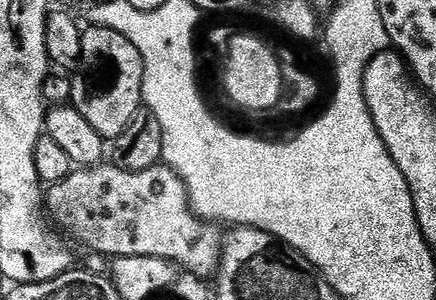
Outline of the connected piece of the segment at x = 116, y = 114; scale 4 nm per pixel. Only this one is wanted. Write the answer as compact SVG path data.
M88 26L81 31L80 37L82 38L82 58L80 67L75 69L74 75L71 77L70 104L71 107L78 110L78 114L82 114L82 118L86 118L86 122L90 122L90 126L94 126L94 130L98 130L98 134L104 136L105 141L112 142L115 141L118 134L122 134L122 130L126 130L126 126L130 126L130 118L134 118L134 114L141 111L144 98L142 54L138 54L134 42L122 38L122 34L118 34L118 30Z

